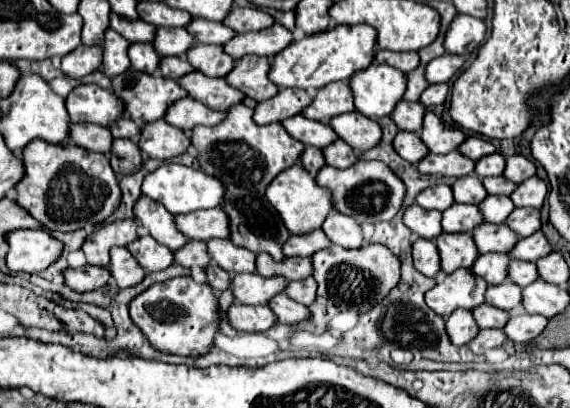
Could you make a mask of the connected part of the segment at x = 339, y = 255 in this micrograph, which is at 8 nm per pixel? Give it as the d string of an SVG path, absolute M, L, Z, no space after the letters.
M370 243L360 249L344 249L340 245L330 245L312 257L314 273L318 283L318 295L326 299L340 301L354 313L366 313L384 299L384 295L398 283L398 257L394 257L384 245Z

